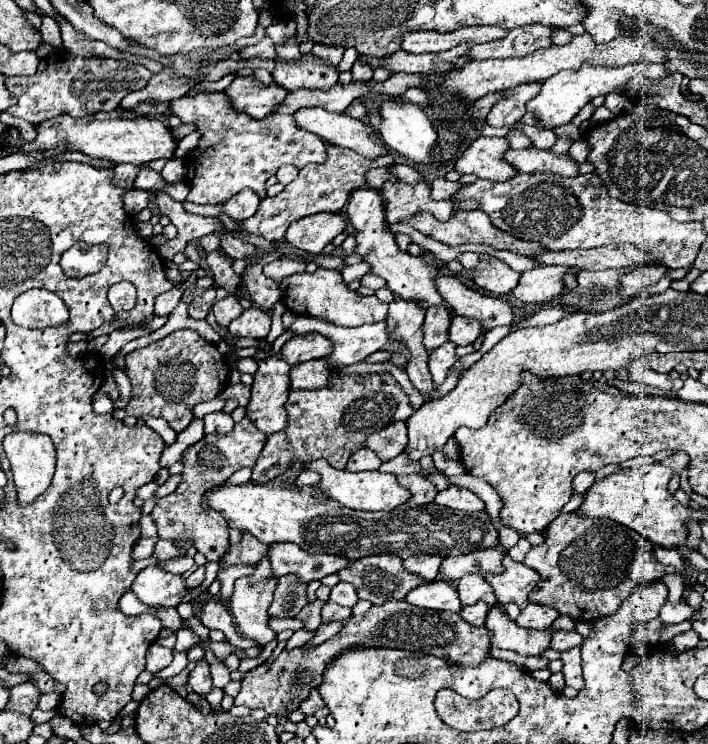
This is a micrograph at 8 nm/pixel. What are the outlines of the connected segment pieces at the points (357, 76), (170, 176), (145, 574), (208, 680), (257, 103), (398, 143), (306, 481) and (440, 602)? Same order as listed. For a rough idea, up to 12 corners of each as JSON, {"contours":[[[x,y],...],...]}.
{"contours":[[[362,61],[352,67],[354,83],[372,79],[372,69]],[[170,159],[160,173],[164,181],[186,181],[184,159]],[[150,565],[132,591],[142,603],[176,607],[188,589],[180,575]],[[206,659],[192,669],[188,683],[206,697],[214,685]],[[236,77],[224,91],[236,111],[270,115],[288,91]],[[416,103],[382,105],[380,135],[418,165],[436,163],[438,135]],[[303,467],[297,486],[313,487],[318,483],[318,473]],[[432,581],[412,589],[406,601],[416,607],[462,609],[448,581]]]}

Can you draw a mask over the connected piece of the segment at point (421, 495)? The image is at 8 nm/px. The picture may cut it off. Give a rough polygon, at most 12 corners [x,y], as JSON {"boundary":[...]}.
{"boundary":[[422,475],[398,477],[410,503],[432,503],[438,489]]}

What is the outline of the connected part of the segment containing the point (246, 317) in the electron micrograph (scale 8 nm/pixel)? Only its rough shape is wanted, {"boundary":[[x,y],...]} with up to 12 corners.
{"boundary":[[260,307],[228,325],[236,337],[262,339],[268,335],[268,311]]}

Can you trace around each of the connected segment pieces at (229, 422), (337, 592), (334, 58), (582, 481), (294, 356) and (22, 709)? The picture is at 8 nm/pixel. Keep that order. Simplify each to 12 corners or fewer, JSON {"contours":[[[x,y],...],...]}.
{"contours":[[[224,411],[204,417],[204,433],[228,433],[234,419]],[[338,583],[330,601],[352,609],[358,593],[350,583]],[[316,45],[316,57],[338,65],[344,49],[338,45]],[[584,471],[573,480],[573,490],[584,494],[595,481],[595,474]],[[294,335],[280,349],[288,365],[328,357],[324,335]],[[32,683],[10,689],[8,711],[30,715],[38,705]]]}

